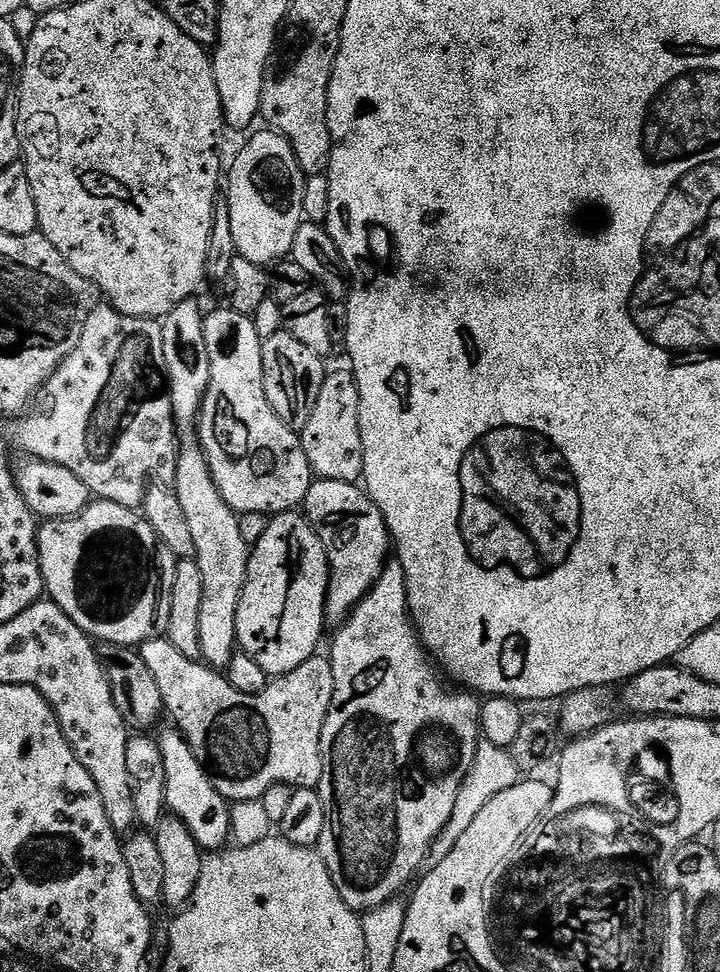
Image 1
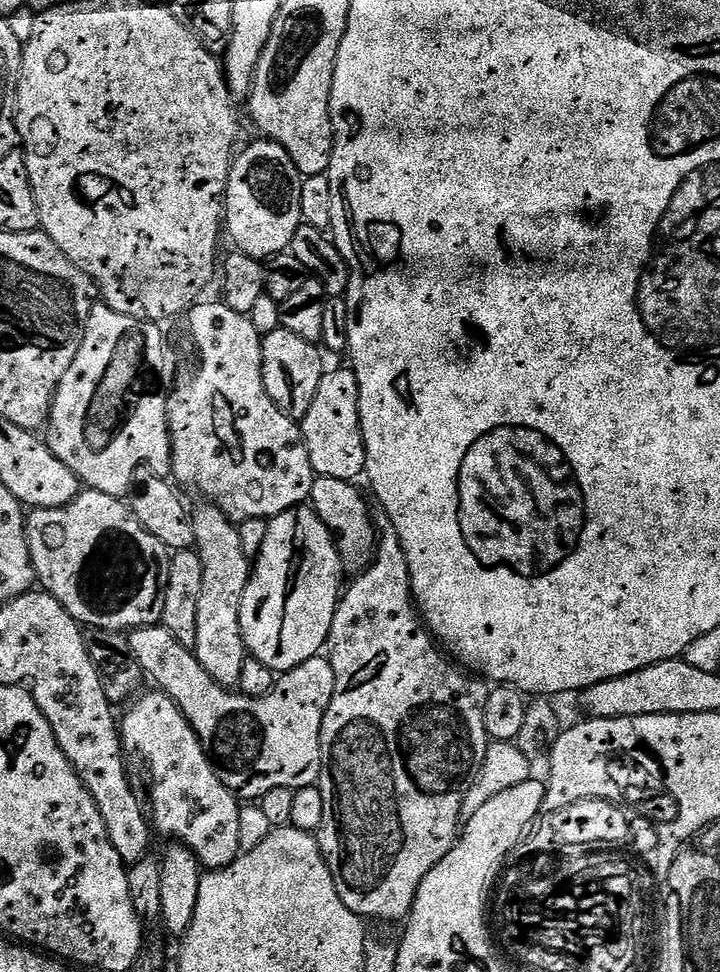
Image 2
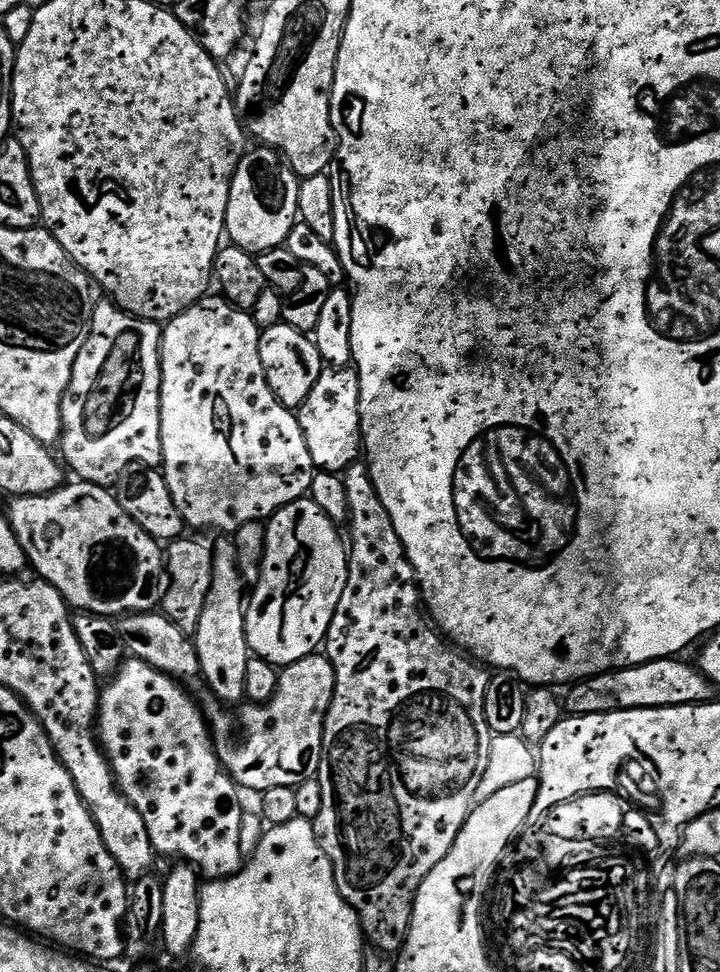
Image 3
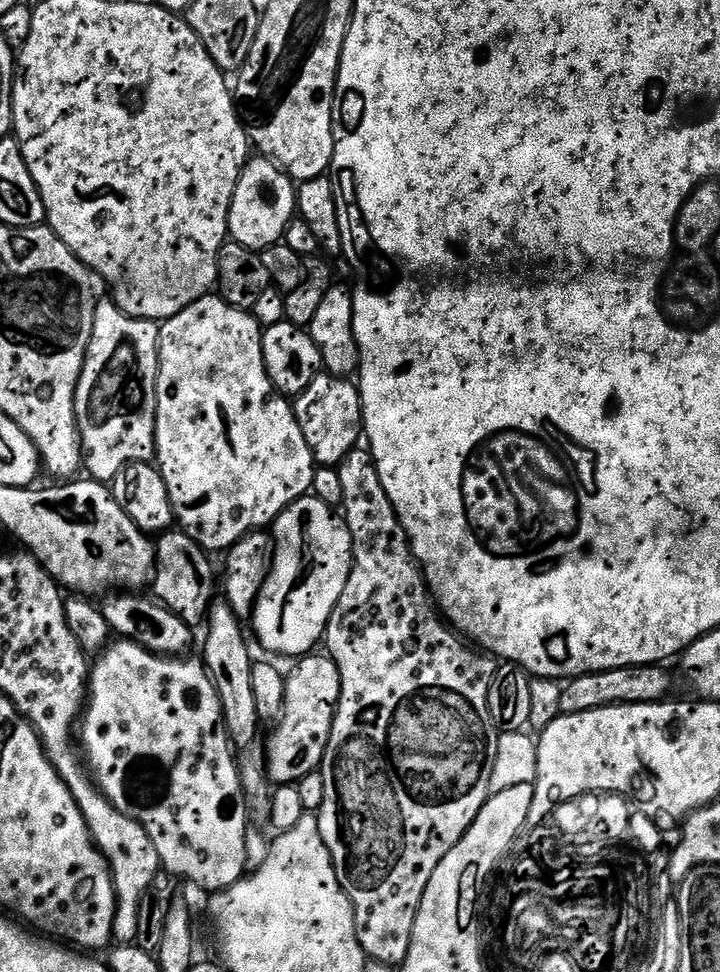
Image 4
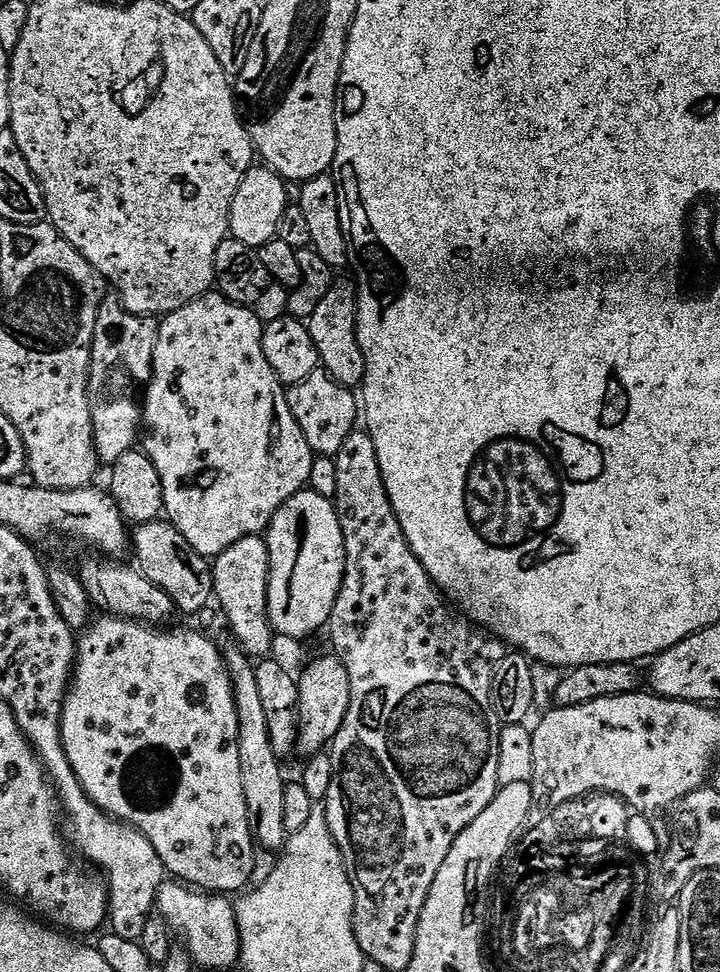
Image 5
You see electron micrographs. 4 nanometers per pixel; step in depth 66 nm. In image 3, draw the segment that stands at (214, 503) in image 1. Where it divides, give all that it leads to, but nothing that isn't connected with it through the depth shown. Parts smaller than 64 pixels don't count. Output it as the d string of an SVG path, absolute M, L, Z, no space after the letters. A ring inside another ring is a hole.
M228 538L217 540L220 541L215 541L212 550L210 594L206 594L206 606L202 606L202 618L198 621L194 643L200 663L200 676L208 683L212 691L209 693L225 706L236 706L246 697L246 662L250 658L244 625L246 592L240 585L242 577L235 543Z

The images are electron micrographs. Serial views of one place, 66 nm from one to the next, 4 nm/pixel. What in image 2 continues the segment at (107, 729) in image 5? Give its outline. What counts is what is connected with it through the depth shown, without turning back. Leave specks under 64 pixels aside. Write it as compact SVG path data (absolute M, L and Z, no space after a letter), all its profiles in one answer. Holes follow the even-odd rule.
M151 691L145 696L137 695L127 705L128 713L119 721L120 742L125 753L137 752L152 779L151 823L159 835L161 832L185 844L205 869L224 868L241 855L238 842L241 801L218 778L202 742L198 742L198 734L194 734L182 710L178 710L165 692Z

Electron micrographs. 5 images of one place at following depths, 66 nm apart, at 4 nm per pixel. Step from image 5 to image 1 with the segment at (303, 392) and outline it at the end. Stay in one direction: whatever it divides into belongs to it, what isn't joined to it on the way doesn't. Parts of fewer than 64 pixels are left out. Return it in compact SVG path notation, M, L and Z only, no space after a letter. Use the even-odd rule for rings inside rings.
M329 371L325 375L322 390L318 390L318 402L314 402L314 410L310 414L310 422L306 422L306 426L302 429L302 443L313 473L319 479L354 484L363 477L364 451L362 450L362 430L360 429L360 399L356 378L351 371Z

